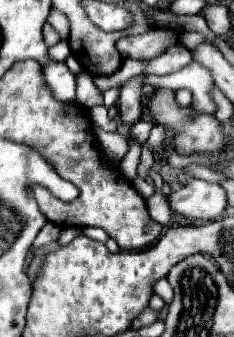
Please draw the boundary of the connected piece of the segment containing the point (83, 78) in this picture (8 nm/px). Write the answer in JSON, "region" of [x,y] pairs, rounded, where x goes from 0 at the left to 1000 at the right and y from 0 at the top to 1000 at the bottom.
{"region":[[[346,214],[329,226],[329,303],[389,320],[389,315],[415,315],[415,309],[440,309],[440,285],[423,273],[423,261],[406,249],[389,249],[397,231],[363,214]]]}

